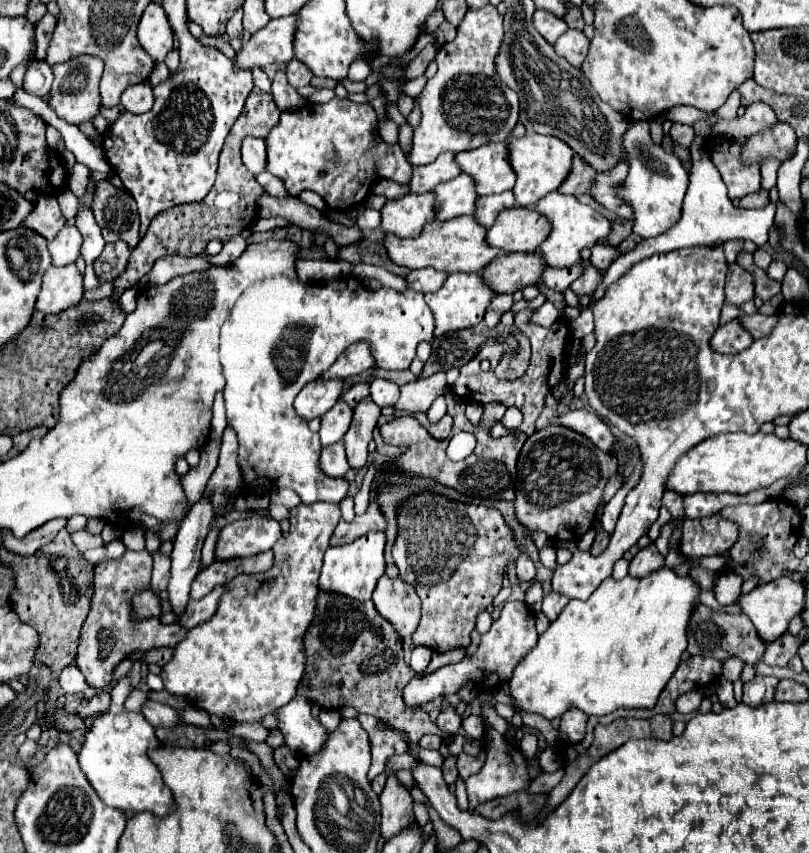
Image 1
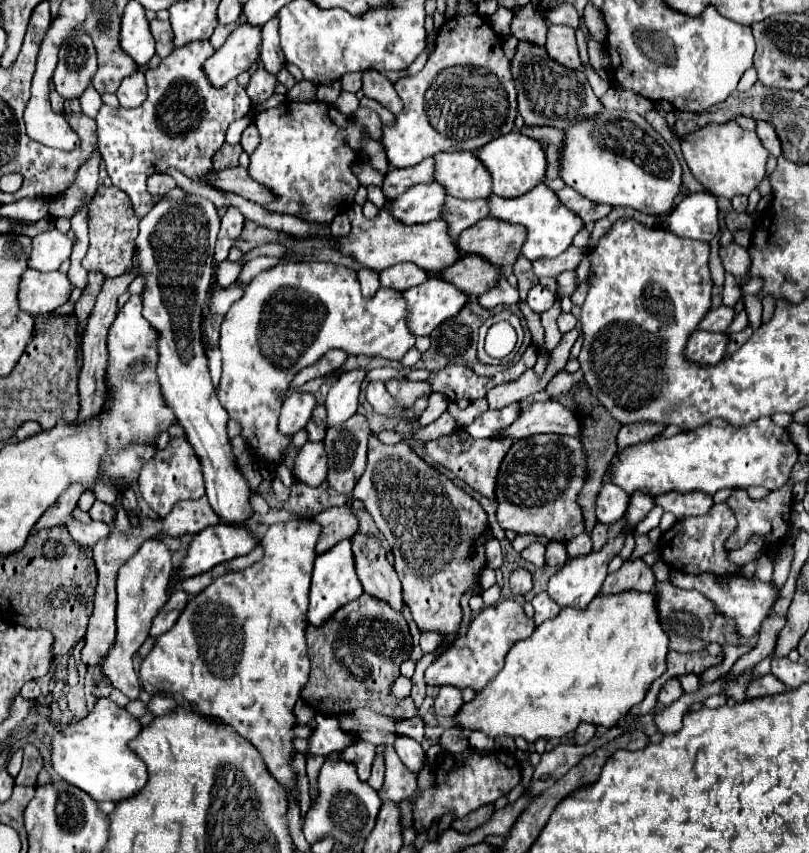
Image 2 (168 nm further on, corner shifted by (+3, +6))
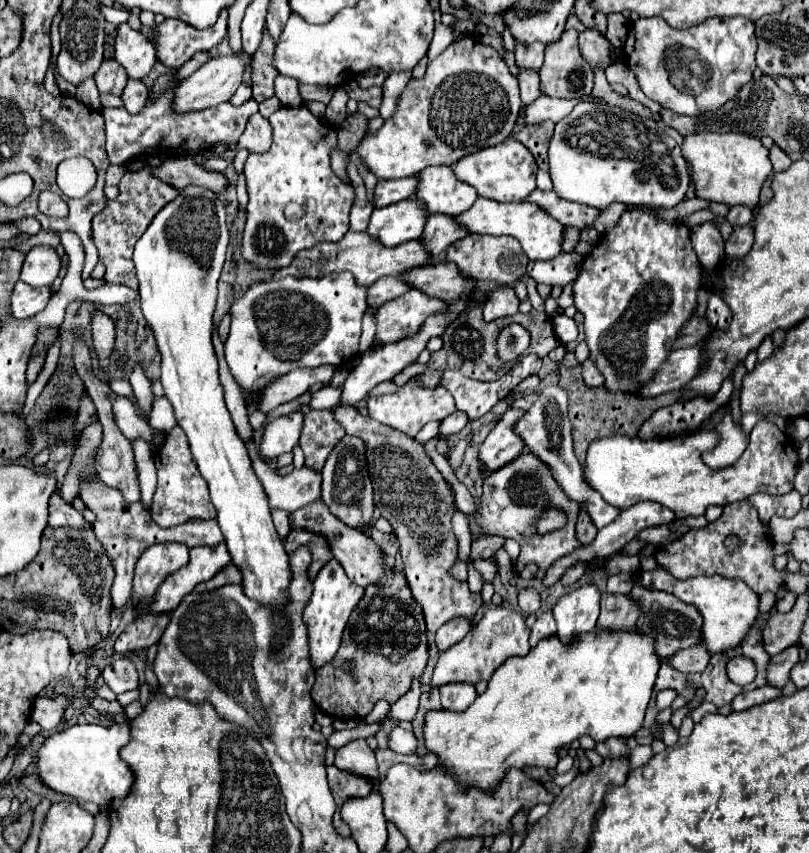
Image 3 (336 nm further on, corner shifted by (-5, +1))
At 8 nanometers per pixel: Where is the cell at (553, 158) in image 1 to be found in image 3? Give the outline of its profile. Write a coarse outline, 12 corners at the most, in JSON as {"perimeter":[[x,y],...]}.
{"perimeter":[[518,140],[464,156],[454,176],[480,198],[522,202],[536,162]]}

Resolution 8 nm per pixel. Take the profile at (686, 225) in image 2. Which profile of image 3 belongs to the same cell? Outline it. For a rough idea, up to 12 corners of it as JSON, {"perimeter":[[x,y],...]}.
{"perimeter":[[714,224],[692,228],[690,238],[702,268],[724,258],[724,240]]}

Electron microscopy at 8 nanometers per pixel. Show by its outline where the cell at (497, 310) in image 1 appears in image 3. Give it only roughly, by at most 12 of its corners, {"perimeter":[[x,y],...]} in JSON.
{"perimeter":[[512,286],[488,294],[484,320],[492,322],[518,312]]}

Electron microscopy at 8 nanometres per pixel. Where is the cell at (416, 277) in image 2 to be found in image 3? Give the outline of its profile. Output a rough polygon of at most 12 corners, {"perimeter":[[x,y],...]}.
{"perimeter":[[398,276],[380,278],[368,286],[368,306],[402,296],[410,286]]}

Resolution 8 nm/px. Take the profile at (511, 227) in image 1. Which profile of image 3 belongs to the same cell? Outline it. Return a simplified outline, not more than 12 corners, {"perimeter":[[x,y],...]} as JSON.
{"perimeter":[[466,236],[446,250],[474,282],[514,286],[528,258],[510,236]]}

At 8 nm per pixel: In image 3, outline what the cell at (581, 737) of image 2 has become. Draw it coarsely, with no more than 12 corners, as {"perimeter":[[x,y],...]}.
{"perimeter":[[608,738],[596,744],[602,758],[626,758],[630,754],[626,742]]}

